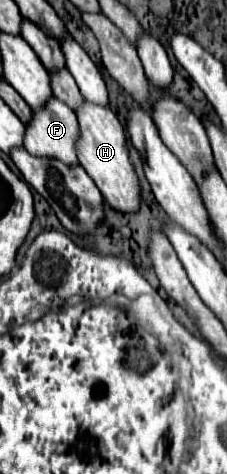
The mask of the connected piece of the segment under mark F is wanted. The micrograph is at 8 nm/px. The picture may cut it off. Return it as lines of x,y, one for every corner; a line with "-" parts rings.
51,99
41,111
33,113
31,123
25,129
25,149
35,155
35,157
49,157
49,159
59,159
61,163
75,167
79,165
77,157
77,141
79,141
79,121
77,115
59,99

